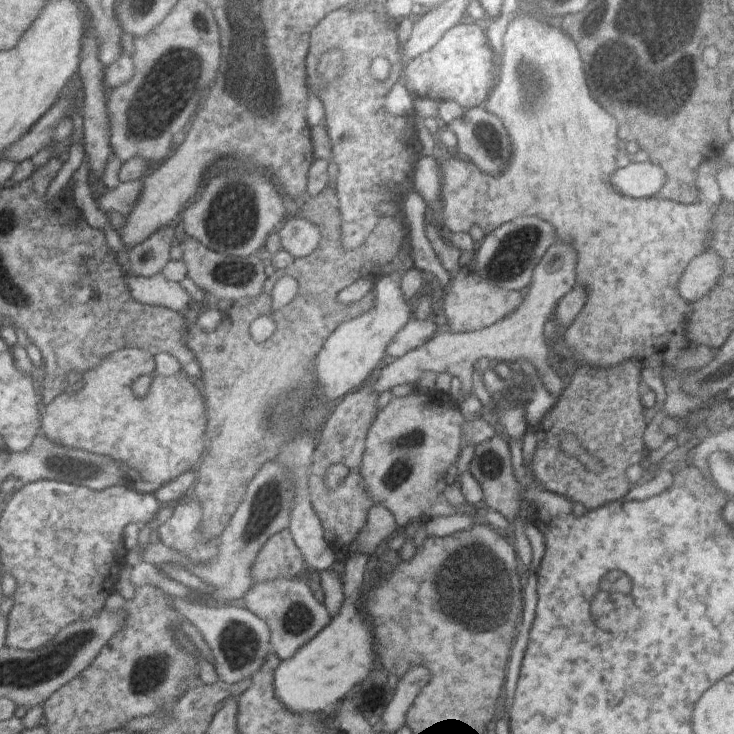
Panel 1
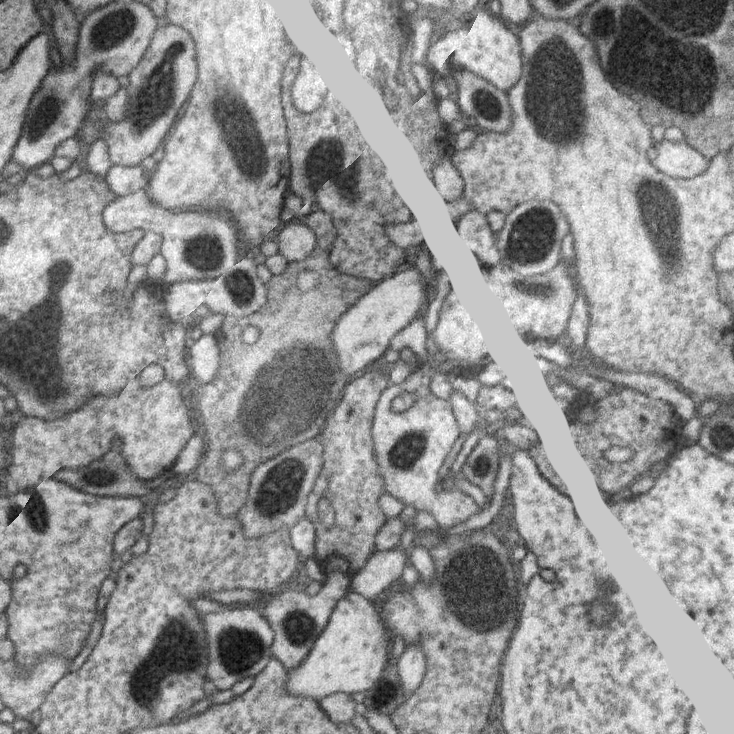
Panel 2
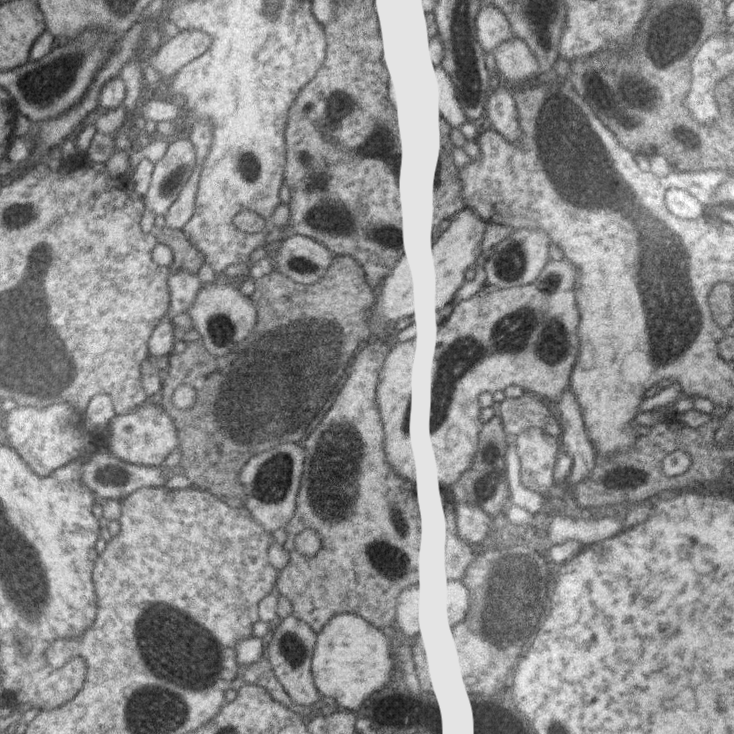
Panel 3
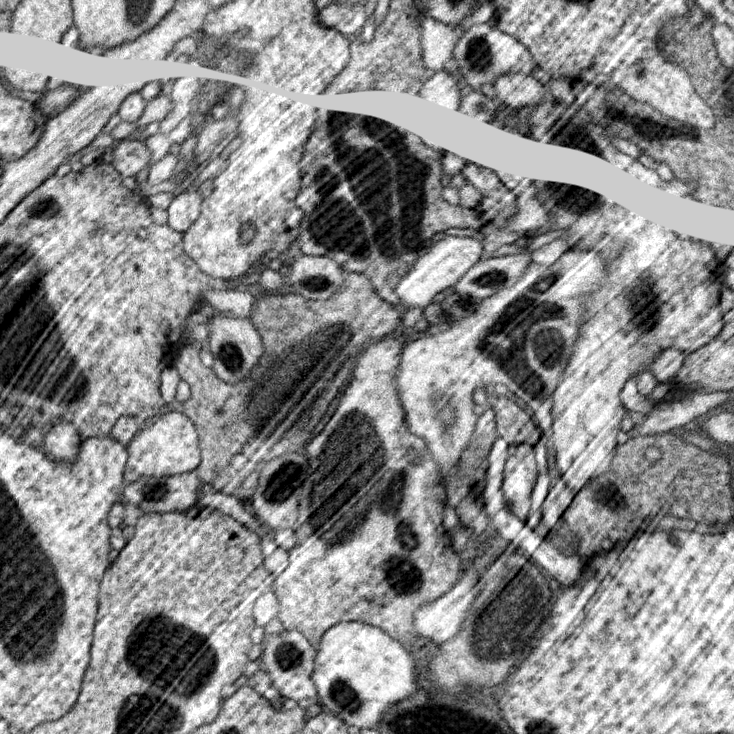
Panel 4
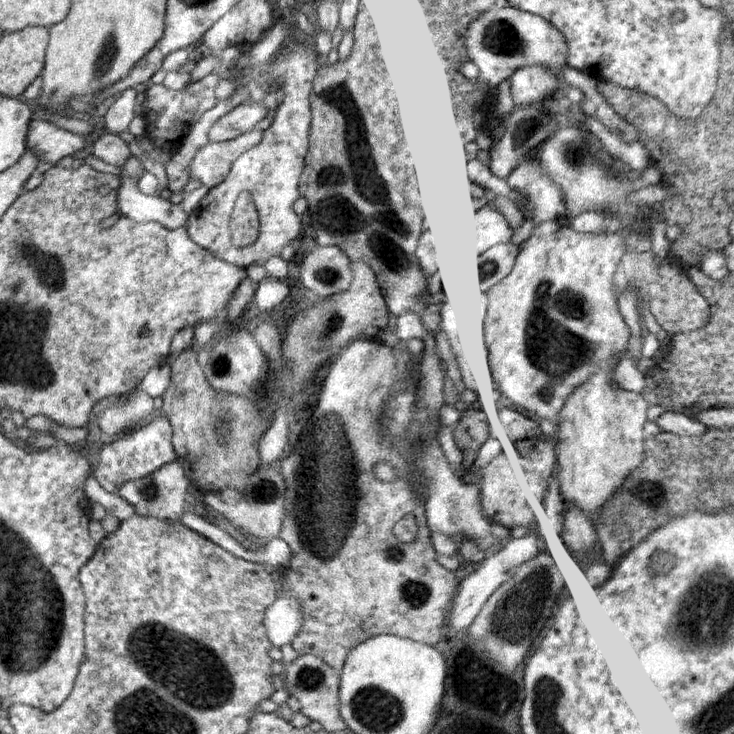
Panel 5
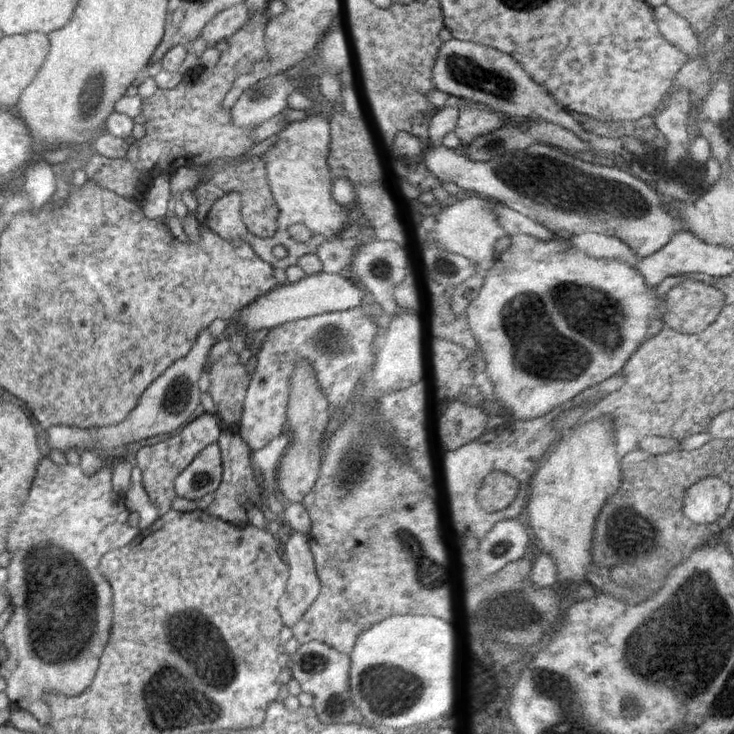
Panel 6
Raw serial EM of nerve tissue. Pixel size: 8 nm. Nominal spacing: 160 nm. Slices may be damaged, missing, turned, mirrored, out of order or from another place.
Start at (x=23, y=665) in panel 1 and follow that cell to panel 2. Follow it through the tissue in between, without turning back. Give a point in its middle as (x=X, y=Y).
(x=24, y=690)

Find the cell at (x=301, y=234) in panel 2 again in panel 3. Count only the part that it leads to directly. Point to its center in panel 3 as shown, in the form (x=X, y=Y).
(x=305, y=261)

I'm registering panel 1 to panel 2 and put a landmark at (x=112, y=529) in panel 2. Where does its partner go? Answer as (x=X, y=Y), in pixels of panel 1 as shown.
(x=120, y=527)

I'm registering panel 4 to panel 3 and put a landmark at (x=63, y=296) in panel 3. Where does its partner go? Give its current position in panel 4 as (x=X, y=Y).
(x=74, y=292)

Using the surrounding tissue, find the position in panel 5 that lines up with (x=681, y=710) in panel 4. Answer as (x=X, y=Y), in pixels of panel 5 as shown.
(x=679, y=682)

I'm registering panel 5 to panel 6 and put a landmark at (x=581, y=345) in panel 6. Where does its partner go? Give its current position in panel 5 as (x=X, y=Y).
(x=589, y=343)

